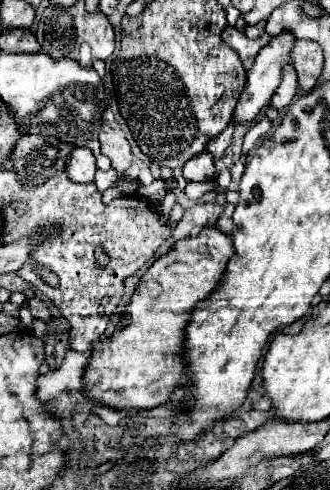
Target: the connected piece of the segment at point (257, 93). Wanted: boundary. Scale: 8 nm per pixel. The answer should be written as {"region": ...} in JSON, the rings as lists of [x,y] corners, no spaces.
{"region":[[[282,32],[270,40],[266,48],[260,50],[252,70],[248,72],[248,80],[244,92],[238,98],[234,110],[234,122],[246,124],[254,122],[262,108],[268,106],[274,90],[280,84],[280,72],[284,64],[290,64],[290,50],[294,46],[294,36],[290,32]]]}

